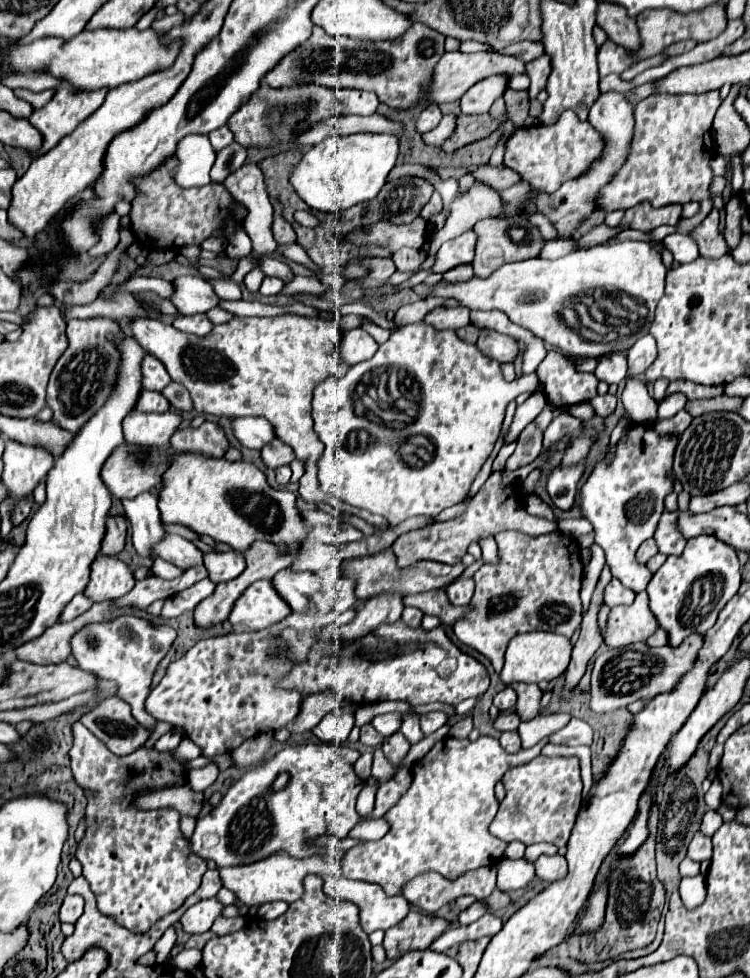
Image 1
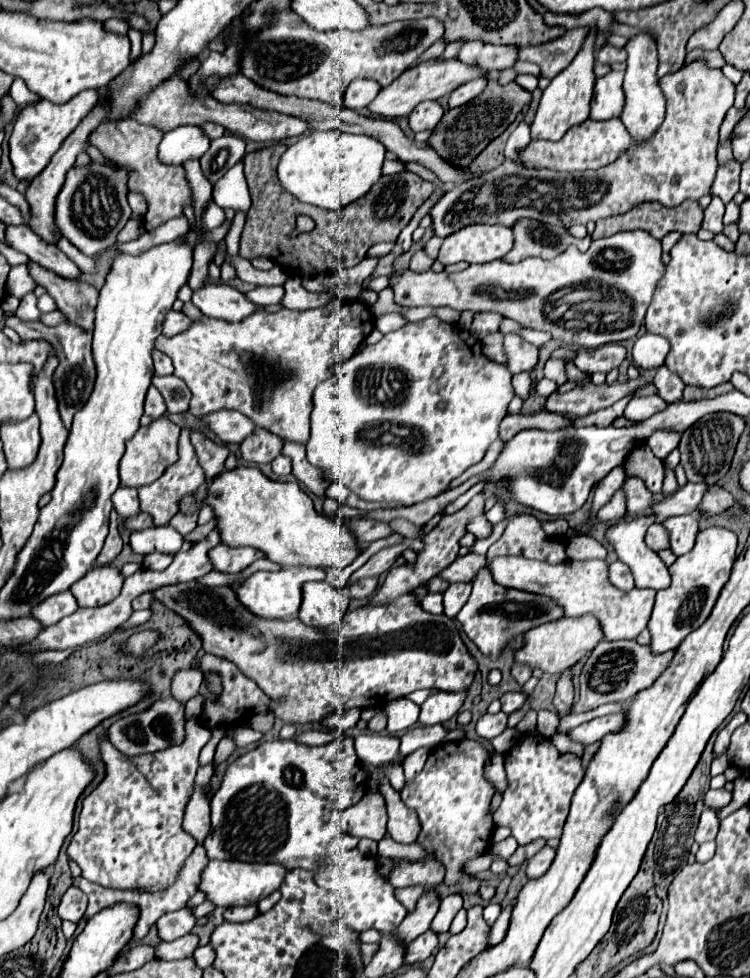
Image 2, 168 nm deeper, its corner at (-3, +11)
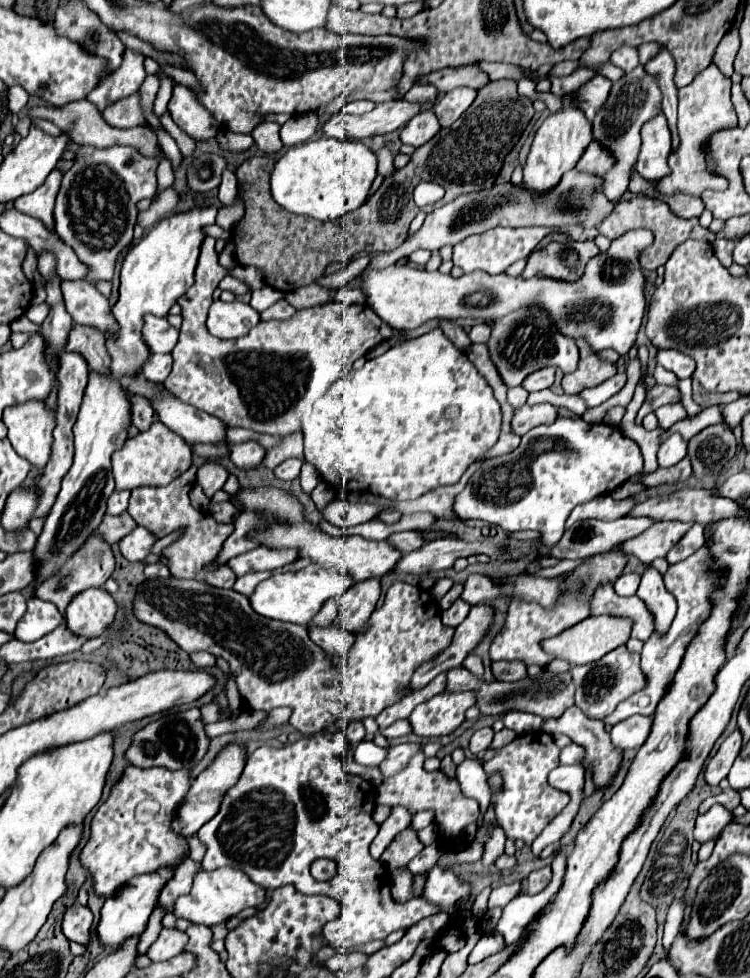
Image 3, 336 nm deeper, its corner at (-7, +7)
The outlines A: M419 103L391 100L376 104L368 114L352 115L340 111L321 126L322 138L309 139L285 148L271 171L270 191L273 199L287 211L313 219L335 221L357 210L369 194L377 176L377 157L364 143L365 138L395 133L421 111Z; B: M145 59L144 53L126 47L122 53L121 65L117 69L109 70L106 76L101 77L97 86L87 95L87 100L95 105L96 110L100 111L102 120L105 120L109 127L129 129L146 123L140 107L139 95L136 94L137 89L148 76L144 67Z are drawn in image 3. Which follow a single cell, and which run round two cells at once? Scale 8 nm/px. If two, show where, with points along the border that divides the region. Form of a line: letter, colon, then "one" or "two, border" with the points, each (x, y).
A: two, border (322, 137), (342, 141), (348, 139), (363, 141)
B: two, border (135, 94), (116, 99), (99, 110)

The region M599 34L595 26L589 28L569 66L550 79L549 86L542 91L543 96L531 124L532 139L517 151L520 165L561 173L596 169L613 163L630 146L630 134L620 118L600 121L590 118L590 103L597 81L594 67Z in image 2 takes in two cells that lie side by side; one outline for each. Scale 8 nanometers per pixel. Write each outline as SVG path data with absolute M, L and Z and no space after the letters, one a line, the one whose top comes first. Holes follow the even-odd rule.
M592 26L586 32L582 46L570 61L569 66L550 79L549 86L543 90L535 119L531 124L532 139L559 140L573 125L590 118L594 87L597 81L594 67L596 64L596 40L600 31Z
M587 118L580 124L571 126L559 140L530 139L530 142L518 149L517 157L518 163L525 167L572 173L613 163L630 143L630 134L620 118L600 121Z

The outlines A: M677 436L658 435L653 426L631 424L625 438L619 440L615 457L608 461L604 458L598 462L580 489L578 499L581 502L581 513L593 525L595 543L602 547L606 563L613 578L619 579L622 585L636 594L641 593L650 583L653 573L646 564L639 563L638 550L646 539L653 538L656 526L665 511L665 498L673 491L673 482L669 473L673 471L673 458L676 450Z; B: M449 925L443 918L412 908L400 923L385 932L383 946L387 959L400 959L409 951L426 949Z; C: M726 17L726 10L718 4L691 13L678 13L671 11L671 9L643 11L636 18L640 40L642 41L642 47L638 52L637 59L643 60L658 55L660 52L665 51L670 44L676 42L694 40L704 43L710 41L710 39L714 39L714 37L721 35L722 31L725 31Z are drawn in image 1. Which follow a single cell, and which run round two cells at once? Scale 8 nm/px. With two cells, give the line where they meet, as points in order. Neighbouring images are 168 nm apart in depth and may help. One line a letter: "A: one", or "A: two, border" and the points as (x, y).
A: one
B: one
C: one

